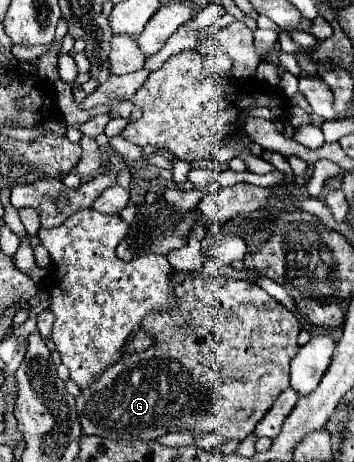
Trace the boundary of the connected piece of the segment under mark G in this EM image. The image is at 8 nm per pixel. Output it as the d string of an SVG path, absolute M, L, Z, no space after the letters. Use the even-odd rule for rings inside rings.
M206 277L206 279L186 279L184 283L178 285L176 291L176 309L172 313L150 313L144 317L142 329L146 329L150 335L156 337L156 343L152 349L144 353L134 353L134 355L124 355L116 365L112 365L108 371L100 373L96 381L84 389L80 389L80 395L76 397L76 409L78 409L78 419L82 423L84 435L100 435L106 439L138 439L138 441L150 441L166 433L180 433L180 431L194 431L194 433L220 433L224 439L234 439L242 441L248 437L256 423L266 415L266 411L274 405L278 395L288 389L288 369L290 361L296 355L298 349L298 333L300 333L300 323L294 317L292 311L282 307L276 299L272 299L264 289L260 289L254 283L248 281L236 281L228 277ZM224 389L224 411L220 407L220 393Z

